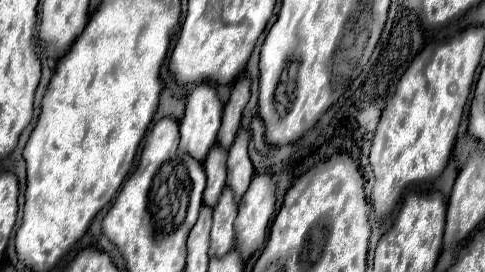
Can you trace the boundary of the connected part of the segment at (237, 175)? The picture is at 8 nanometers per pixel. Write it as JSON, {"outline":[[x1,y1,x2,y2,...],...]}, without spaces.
{"outline":[[239,130,237,132,237,140,233,142,233,148,229,150,229,158,227,158,227,186,235,192,235,200,241,202,243,194,247,192,249,184,251,184,251,178,255,174,255,168,249,160,249,154,247,154,247,146,249,146,249,130]]}

